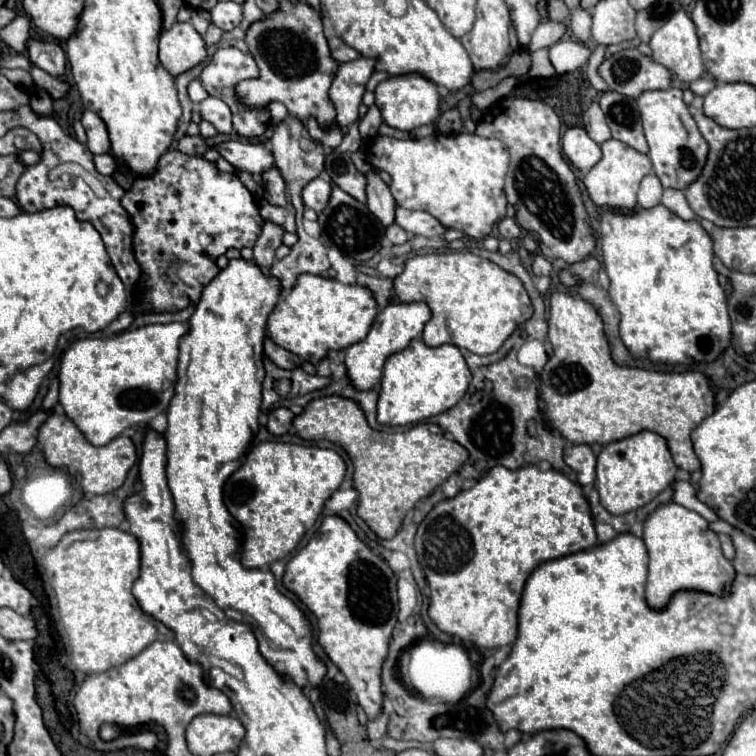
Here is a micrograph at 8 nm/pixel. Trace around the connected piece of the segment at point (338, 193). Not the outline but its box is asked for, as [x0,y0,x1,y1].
[319,186,385,262]

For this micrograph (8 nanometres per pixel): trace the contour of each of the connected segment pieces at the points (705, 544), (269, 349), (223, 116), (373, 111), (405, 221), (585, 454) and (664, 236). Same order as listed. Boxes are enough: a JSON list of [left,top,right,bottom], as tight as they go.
[[643,502,735,608],[263,338,301,368],[199,96,233,134],[359,106,383,140],[395,206,445,238],[565,444,595,484],[601,204,731,364]]

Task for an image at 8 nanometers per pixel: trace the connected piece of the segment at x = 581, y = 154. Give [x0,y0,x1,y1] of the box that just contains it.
[563,126,601,172]

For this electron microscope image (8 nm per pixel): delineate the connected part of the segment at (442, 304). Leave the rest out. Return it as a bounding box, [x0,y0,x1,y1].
[393,252,533,354]

